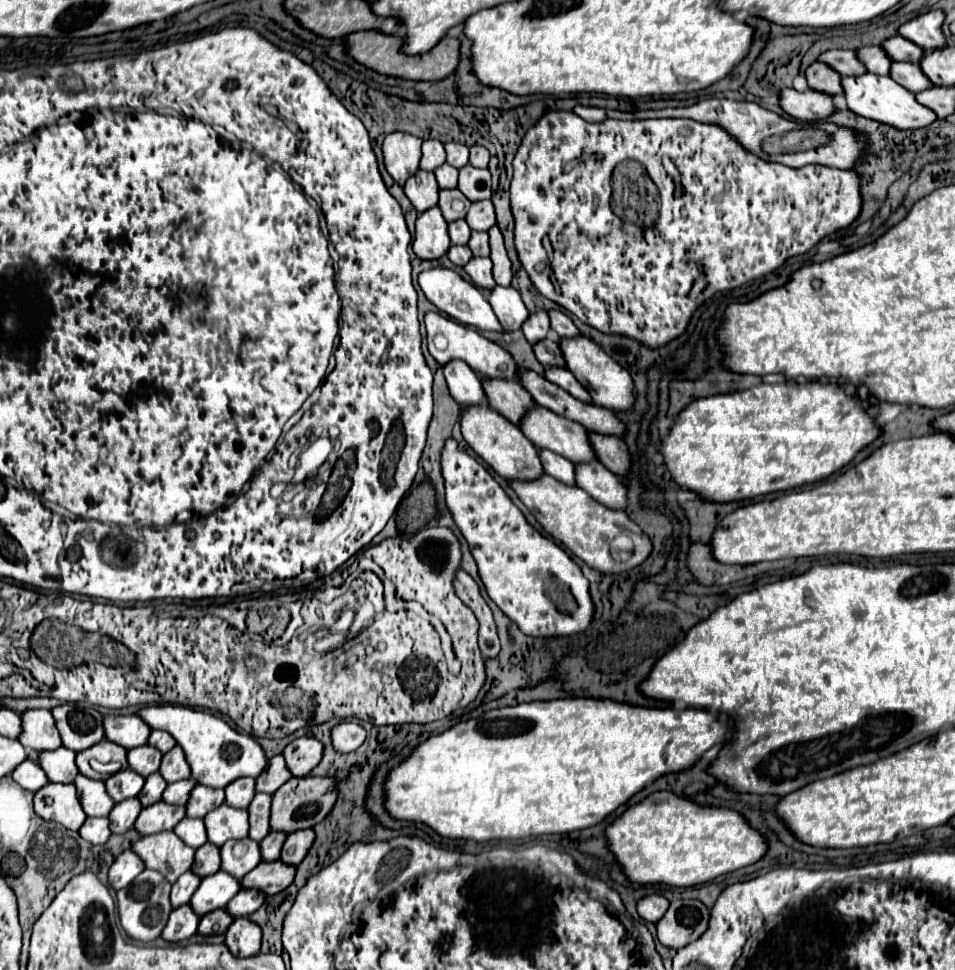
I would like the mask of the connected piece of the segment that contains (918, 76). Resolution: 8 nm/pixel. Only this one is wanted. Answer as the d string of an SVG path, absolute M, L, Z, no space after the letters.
M895 63L891 65L891 79L895 79L905 89L911 89L911 93L919 93L931 87L931 81L923 75L919 65L913 63Z

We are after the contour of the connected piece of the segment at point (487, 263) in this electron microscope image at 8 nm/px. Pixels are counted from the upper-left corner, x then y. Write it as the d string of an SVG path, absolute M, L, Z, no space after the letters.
M473 257L465 267L465 273L471 277L471 281L481 289L495 287L493 275L491 275L491 259L489 257Z

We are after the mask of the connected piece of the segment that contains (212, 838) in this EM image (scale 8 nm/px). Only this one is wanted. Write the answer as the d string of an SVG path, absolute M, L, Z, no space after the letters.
M225 803L219 805L219 809L213 809L203 819L209 843L221 847L223 841L247 837L247 825L249 825L247 819L249 817L245 809L235 809Z

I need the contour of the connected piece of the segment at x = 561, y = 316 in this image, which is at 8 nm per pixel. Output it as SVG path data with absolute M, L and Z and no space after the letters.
M551 309L549 311L549 321L551 321L551 329L557 333L557 337L575 337L575 335L579 335L579 329L575 327L575 323L561 311Z

